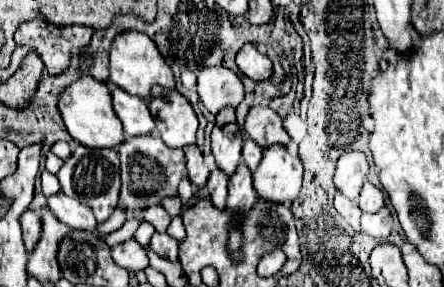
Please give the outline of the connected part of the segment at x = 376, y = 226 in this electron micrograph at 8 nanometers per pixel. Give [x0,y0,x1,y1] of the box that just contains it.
[361,207,393,239]

